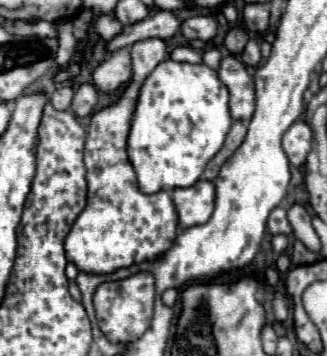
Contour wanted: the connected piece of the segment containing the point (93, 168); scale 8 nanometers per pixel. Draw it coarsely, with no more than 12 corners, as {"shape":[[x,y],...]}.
{"shape":[[157,37],[131,47],[133,81],[91,117],[87,207],[67,261],[105,275],[159,259],[177,235],[169,193],[143,195],[125,151]]}

